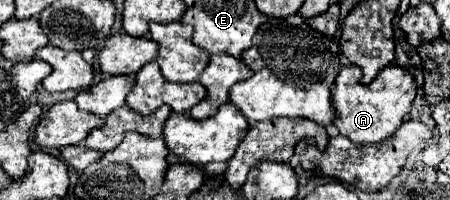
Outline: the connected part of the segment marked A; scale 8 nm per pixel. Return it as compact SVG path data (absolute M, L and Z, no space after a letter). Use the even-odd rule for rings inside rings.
M344 66L334 80L332 102L336 110L334 126L354 144L374 144L396 132L396 128L406 120L412 100L416 98L414 76L400 66L384 68L372 84L360 84L360 72L356 66Z

